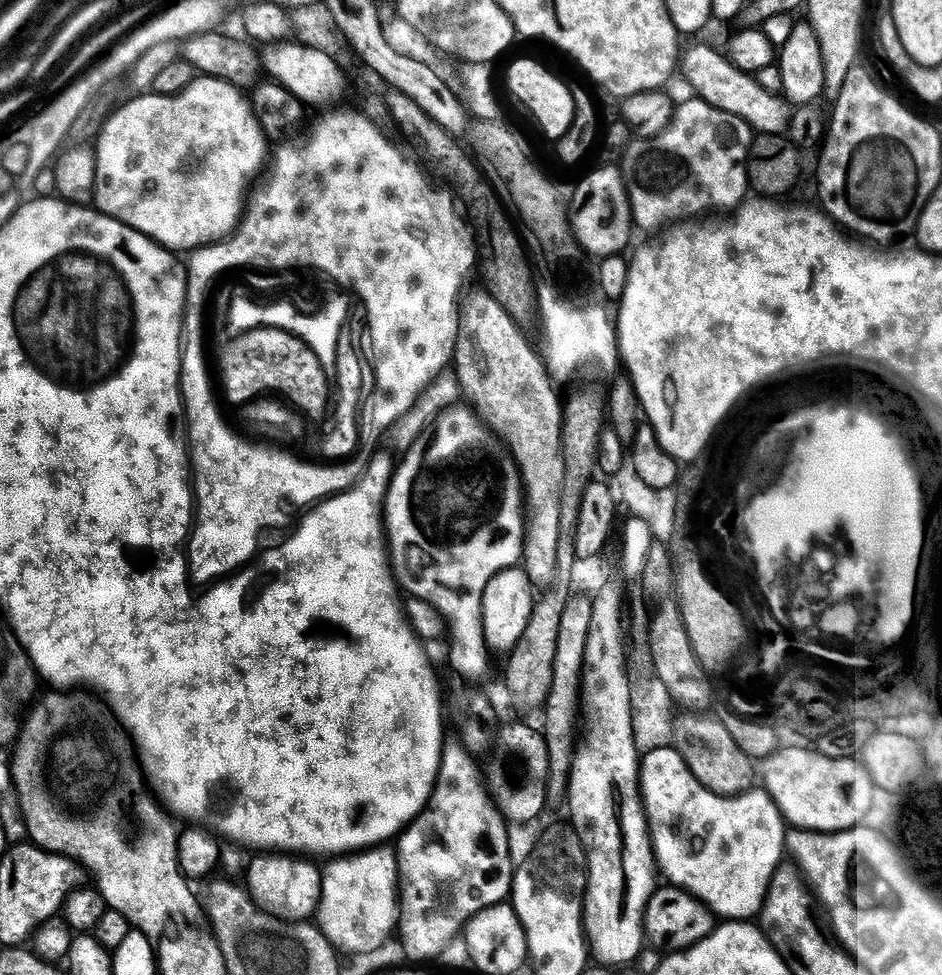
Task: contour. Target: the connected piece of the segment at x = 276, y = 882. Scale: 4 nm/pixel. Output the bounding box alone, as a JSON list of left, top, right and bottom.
[248,854,323,922]

